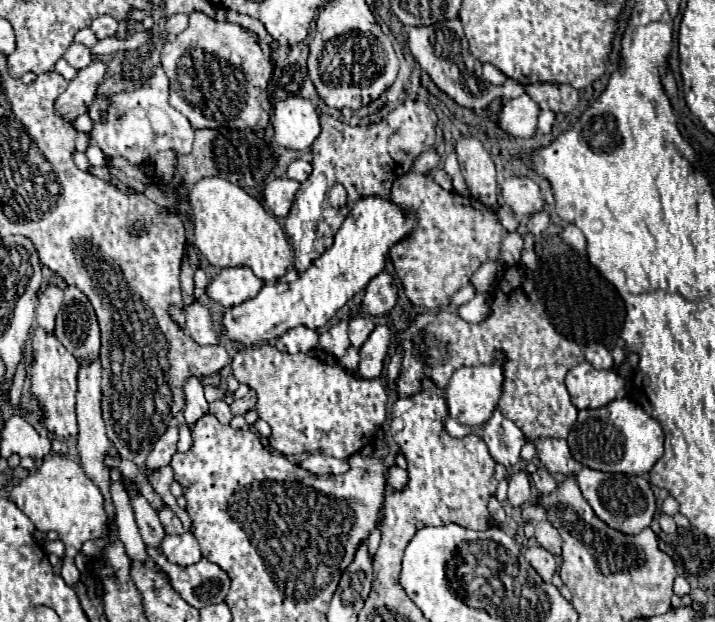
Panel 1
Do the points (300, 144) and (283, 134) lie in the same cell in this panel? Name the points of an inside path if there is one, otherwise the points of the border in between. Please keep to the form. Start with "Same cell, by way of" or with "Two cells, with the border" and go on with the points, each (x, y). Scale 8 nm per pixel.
Same cell, by way of (292, 138)

